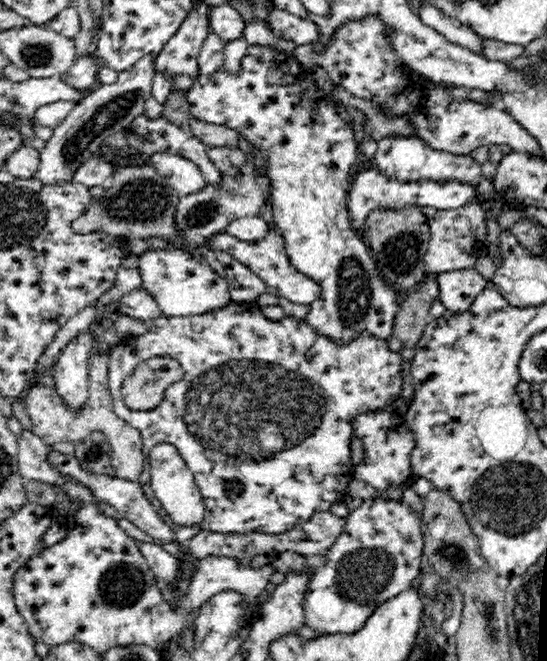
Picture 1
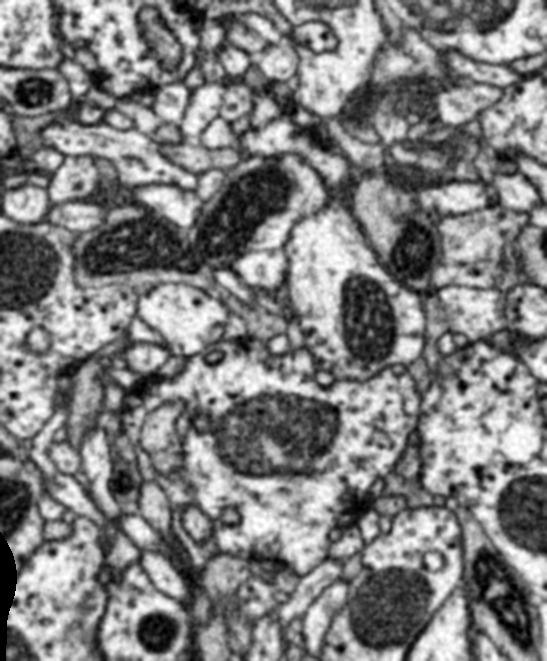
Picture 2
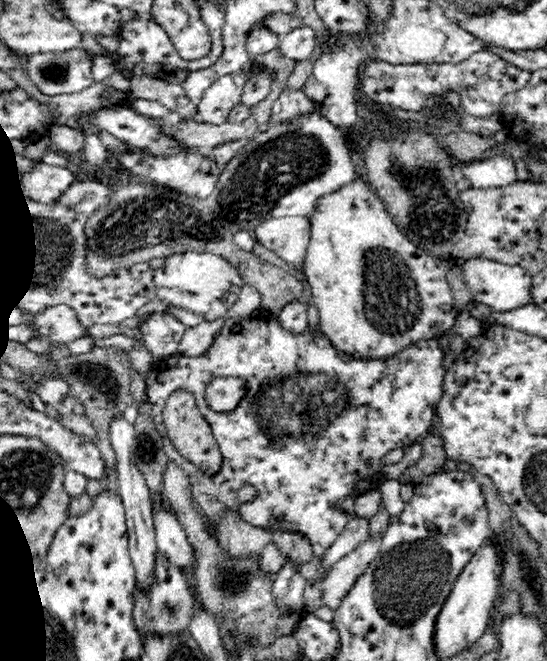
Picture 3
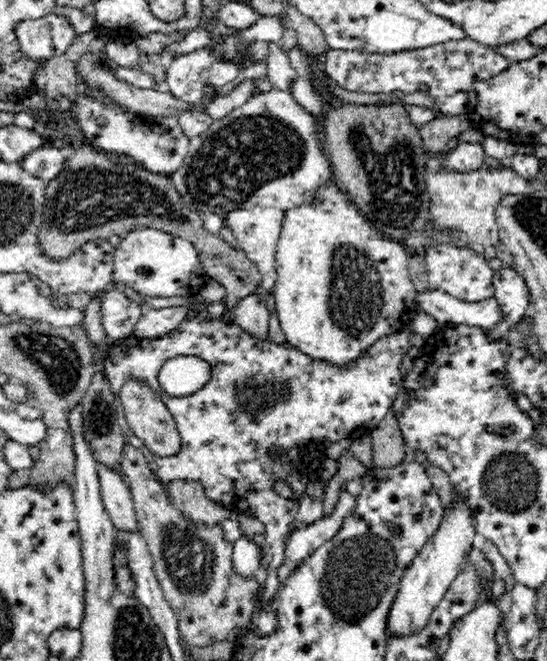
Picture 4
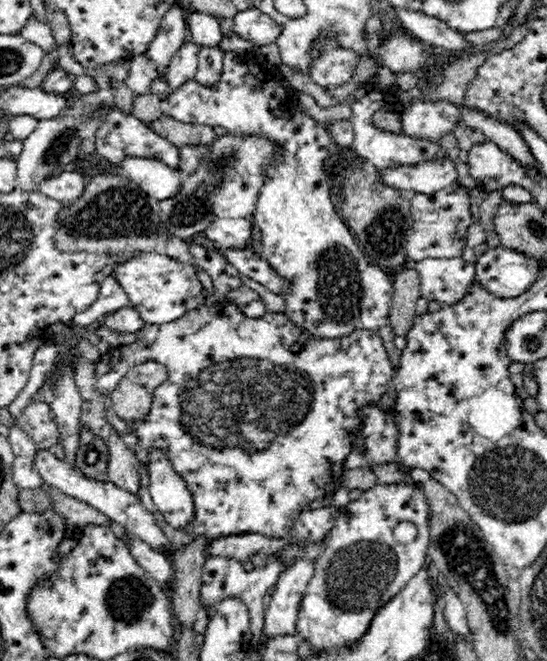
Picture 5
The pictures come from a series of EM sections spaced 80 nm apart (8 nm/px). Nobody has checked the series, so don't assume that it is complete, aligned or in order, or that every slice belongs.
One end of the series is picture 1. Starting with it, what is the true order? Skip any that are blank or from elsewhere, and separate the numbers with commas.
1, 5, 2, 3, 4

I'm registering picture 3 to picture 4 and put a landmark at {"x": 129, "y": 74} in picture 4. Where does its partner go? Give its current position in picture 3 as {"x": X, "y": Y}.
{"x": 156, "y": 106}

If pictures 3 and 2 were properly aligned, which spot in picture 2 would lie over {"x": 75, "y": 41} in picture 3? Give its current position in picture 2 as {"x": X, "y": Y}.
{"x": 56, "y": 61}

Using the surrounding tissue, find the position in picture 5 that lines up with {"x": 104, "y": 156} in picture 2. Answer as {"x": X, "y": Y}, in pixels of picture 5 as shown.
{"x": 76, "y": 125}

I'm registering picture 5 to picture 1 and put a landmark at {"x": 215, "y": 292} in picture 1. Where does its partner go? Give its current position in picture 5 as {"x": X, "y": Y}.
{"x": 199, "y": 293}

